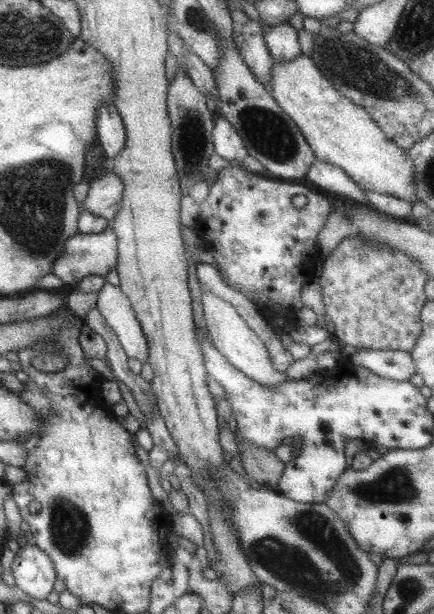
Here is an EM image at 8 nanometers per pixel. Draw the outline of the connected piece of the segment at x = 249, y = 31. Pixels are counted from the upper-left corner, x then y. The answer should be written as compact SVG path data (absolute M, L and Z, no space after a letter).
M249 19L247 24L243 24L239 37L243 39L241 46L239 46L239 51L247 67L269 89L270 79L272 79L272 69L276 61L267 49L261 25L257 21Z

